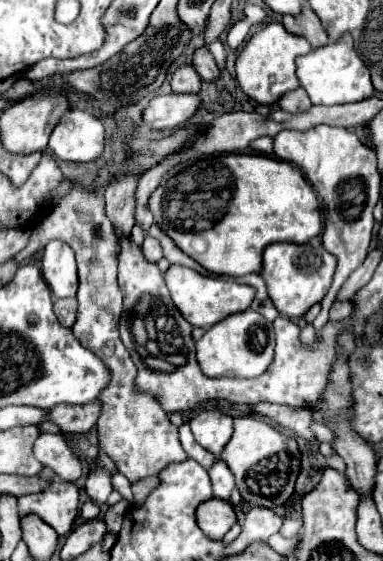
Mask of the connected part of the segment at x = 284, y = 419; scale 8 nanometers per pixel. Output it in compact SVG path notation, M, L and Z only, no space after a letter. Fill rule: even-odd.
M258 403L250 409L256 415L268 417L278 427L290 431L292 435L302 435L306 441L314 439L314 435L310 431L310 411L308 409L294 409L294 407L276 405L276 403Z

